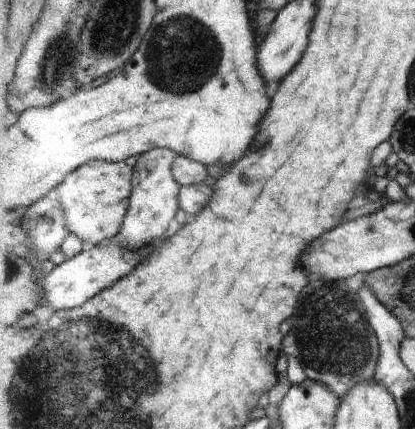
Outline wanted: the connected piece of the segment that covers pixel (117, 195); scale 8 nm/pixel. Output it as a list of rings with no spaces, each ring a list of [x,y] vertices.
[[[93,160],[77,171],[55,191],[62,201],[70,228],[84,239],[86,246],[98,246],[111,239],[119,239],[132,205],[134,168],[125,162]]]

